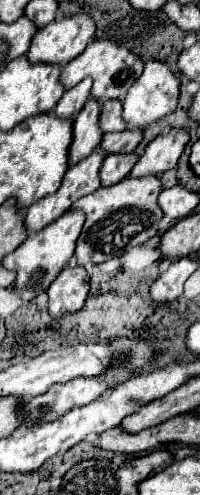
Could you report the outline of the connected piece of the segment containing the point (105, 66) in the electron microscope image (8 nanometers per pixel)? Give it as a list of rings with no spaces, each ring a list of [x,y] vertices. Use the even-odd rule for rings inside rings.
[[[93,40],[75,60],[71,60],[67,66],[63,66],[61,84],[65,88],[73,88],[85,76],[93,76],[93,80],[95,80],[93,88],[91,88],[93,98],[97,98],[99,102],[105,102],[111,98],[123,100],[127,90],[133,86],[135,78],[141,76],[143,66],[145,66],[143,60],[139,60],[139,56],[135,56],[131,50],[123,48],[121,44],[115,44],[111,40]]]

